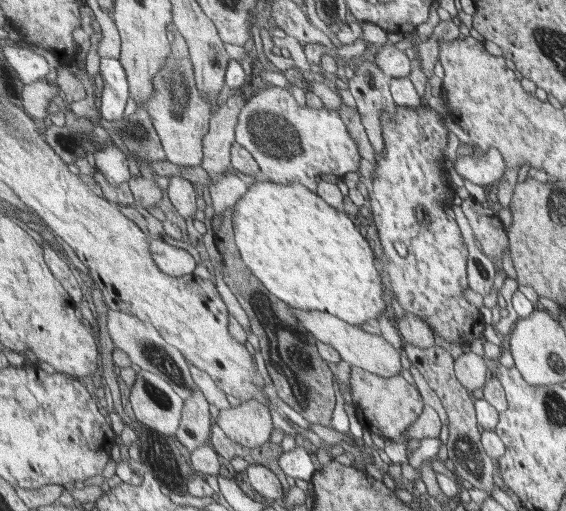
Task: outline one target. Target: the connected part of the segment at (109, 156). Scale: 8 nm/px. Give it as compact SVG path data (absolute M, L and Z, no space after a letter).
M114 141L108 143L106 148L96 154L97 169L104 173L110 182L120 186L124 182L132 181L132 171L130 171L130 161Z

